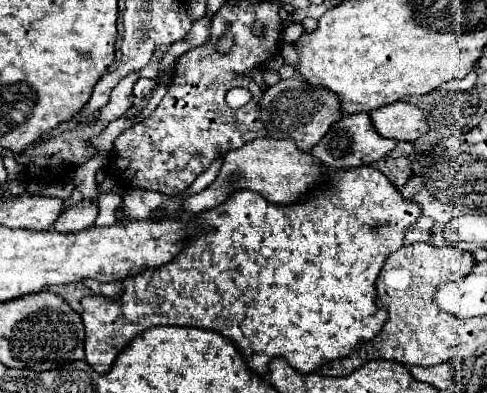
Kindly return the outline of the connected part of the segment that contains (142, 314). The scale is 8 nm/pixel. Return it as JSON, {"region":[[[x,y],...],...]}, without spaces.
{"region":[[[358,167],[358,169],[348,169],[348,171],[330,171],[330,185],[322,185],[320,189],[314,189],[308,197],[304,197],[300,203],[294,205],[274,205],[270,201],[266,201],[264,197],[260,197],[258,193],[250,193],[250,191],[240,191],[234,193],[228,201],[224,201],[222,205],[200,213],[200,221],[210,225],[208,233],[202,233],[200,237],[194,237],[180,253],[178,257],[174,257],[174,261],[170,261],[168,265],[162,265],[160,269],[146,269],[140,275],[128,277],[126,281],[122,281],[124,285],[124,293],[120,297],[114,299],[106,299],[102,295],[94,295],[94,297],[84,297],[82,299],[82,319],[84,319],[84,327],[86,327],[86,363],[96,371],[96,373],[108,373],[112,363],[116,361],[116,355],[122,353],[122,349],[138,335],[144,333],[150,327],[156,325],[178,325],[178,327],[198,327],[198,329],[210,329],[220,333],[222,337],[228,337],[242,353],[246,367],[250,371],[254,371],[260,377],[266,377],[268,373],[268,363],[274,357],[282,357],[290,367],[294,367],[298,373],[310,373],[316,371],[320,365],[324,365],[326,361],[338,359],[338,357],[346,357],[358,343],[362,341],[370,341],[384,325],[386,321],[386,309],[378,309],[376,307],[376,279],[378,273],[386,261],[386,257],[402,247],[402,239],[404,239],[404,231],[410,229],[416,219],[420,217],[420,205],[414,201],[406,201],[402,199],[402,195],[394,189],[394,185],[390,185],[390,181],[386,177],[382,177],[382,173],[378,169],[372,167]]]}

